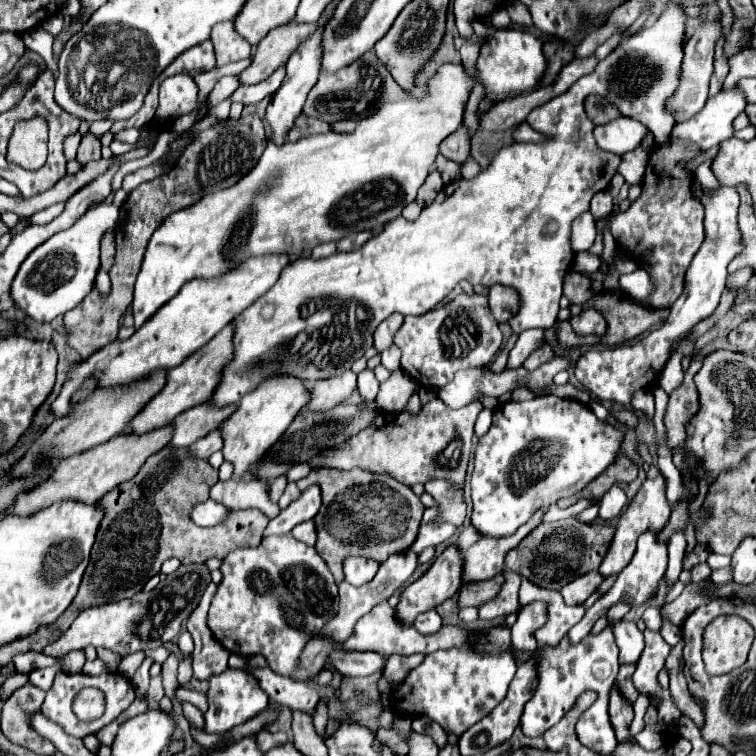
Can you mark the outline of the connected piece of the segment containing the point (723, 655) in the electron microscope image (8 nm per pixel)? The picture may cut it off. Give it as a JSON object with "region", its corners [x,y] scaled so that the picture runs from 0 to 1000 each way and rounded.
{"region":[[[952,815],[931,836],[929,870],[937,892],[952,894],[981,881],[995,852],[995,828],[974,815]]]}

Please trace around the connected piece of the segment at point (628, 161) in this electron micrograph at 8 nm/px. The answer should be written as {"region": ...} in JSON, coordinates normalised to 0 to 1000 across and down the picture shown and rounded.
{"region":[[[857,177],[847,196],[831,201],[823,206],[820,230],[831,243],[847,243],[847,235],[852,235],[852,214],[857,212],[857,198],[862,193],[862,177]]]}

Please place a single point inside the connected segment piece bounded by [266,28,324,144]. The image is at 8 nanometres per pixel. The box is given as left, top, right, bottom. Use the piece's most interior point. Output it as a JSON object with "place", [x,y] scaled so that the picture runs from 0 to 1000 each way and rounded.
{"place":[399,91]}

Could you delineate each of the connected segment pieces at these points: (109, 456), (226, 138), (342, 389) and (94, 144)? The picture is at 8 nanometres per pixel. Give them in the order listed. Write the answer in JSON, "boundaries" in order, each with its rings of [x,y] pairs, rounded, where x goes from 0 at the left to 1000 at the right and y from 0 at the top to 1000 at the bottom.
{"boundaries":[[[[228,561],[198,569],[193,574],[164,571],[164,574],[146,579],[138,587],[130,587],[127,593],[119,593],[116,598],[90,603],[74,616],[71,627],[58,640],[53,640],[53,646],[26,653],[26,659],[21,659],[21,667],[16,667],[13,675],[8,675],[5,680],[16,677],[16,680],[37,683],[53,672],[61,672],[61,669],[77,664],[77,661],[103,661],[111,667],[130,664],[143,648],[153,646],[159,638],[167,638],[169,632],[180,630],[180,624],[193,611],[193,606],[206,601],[209,595],[220,593],[225,587],[225,582],[228,582]]],[[[341,153],[291,161],[275,172],[267,172],[259,180],[259,185],[246,196],[246,201],[241,204],[241,209],[235,212],[233,222],[225,230],[185,243],[169,257],[159,278],[156,302],[161,307],[161,315],[153,315],[153,347],[146,357],[146,370],[148,370],[146,392],[135,394],[124,381],[122,389],[106,405],[85,415],[85,429],[93,442],[90,452],[106,468],[108,476],[114,476],[127,463],[138,460],[143,452],[153,450],[159,421],[164,418],[167,407],[175,399],[177,373],[185,360],[196,317],[204,310],[204,304],[217,294],[217,288],[222,288],[222,283],[233,278],[254,272],[257,267],[262,267],[275,257],[310,246],[317,235],[323,235],[333,225],[333,220],[339,220],[349,196],[352,196],[349,164]]],[[[458,489],[452,497],[444,497],[444,500],[423,503],[410,513],[407,540],[410,542],[439,542],[455,526],[460,526],[468,513],[471,513],[471,495],[466,489]]],[[[114,175],[108,180],[108,188],[106,188],[106,196],[103,196],[103,214],[111,217],[111,214],[119,214],[119,212],[130,212],[132,209],[132,183],[124,180],[122,175]]]]}

